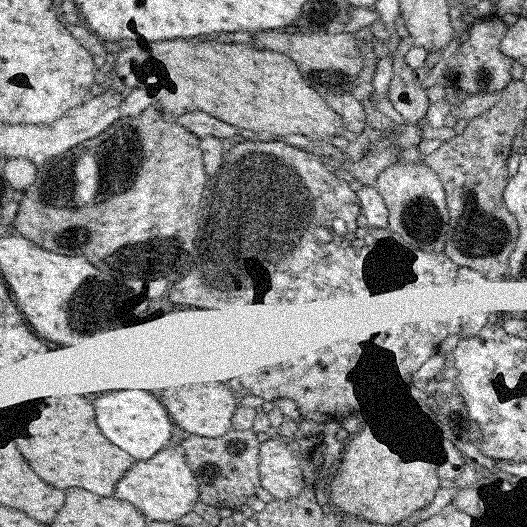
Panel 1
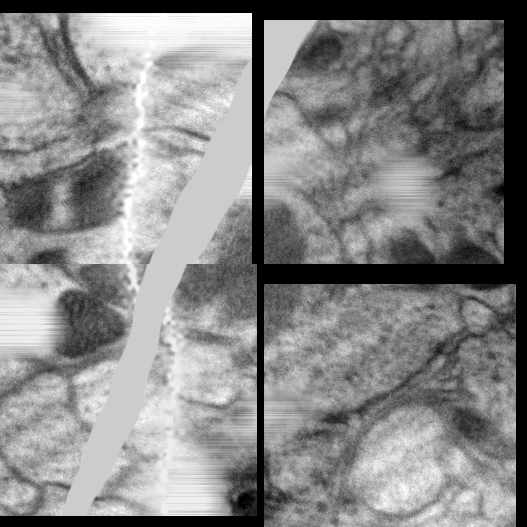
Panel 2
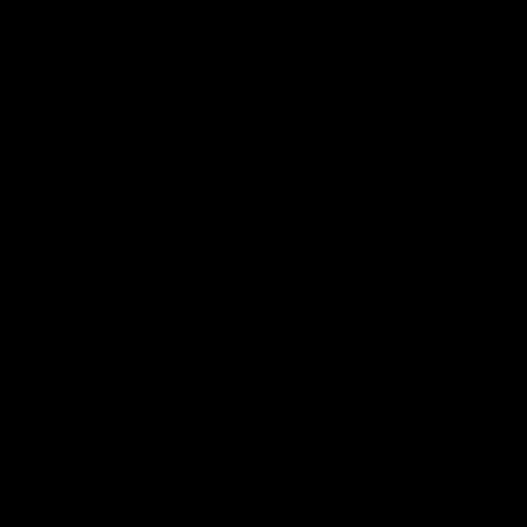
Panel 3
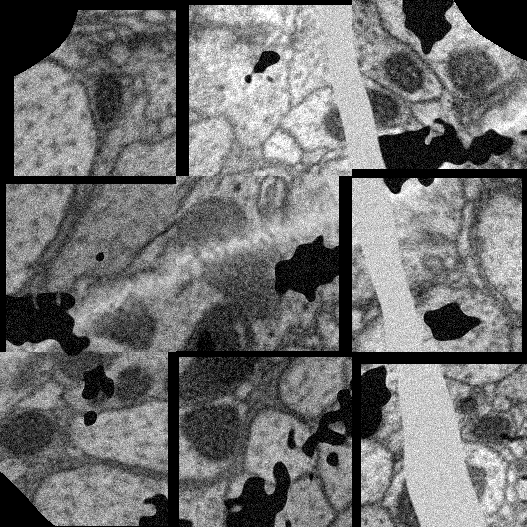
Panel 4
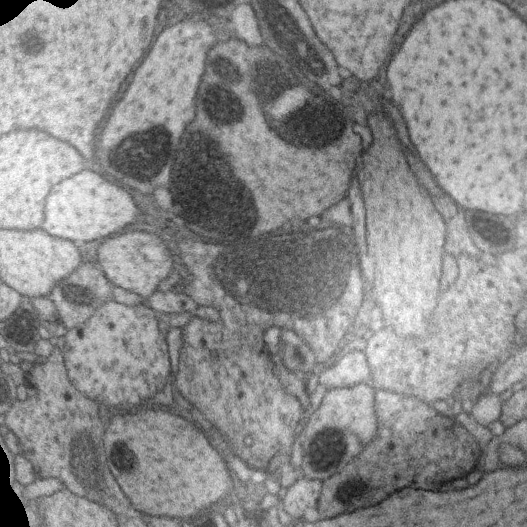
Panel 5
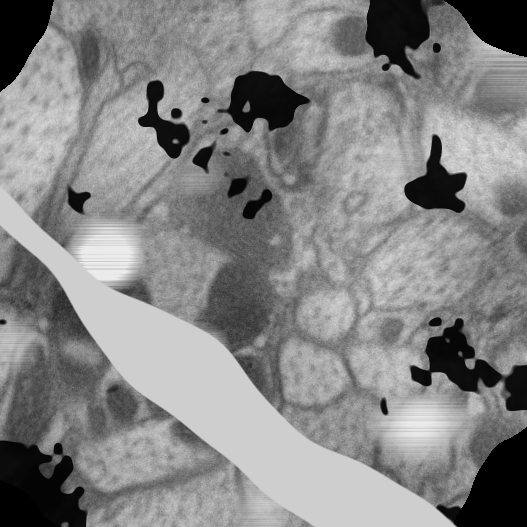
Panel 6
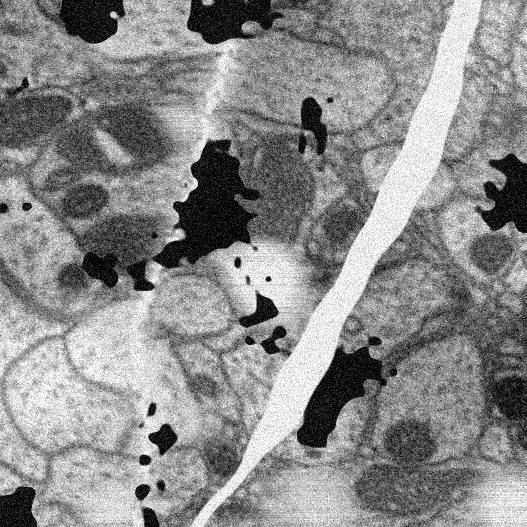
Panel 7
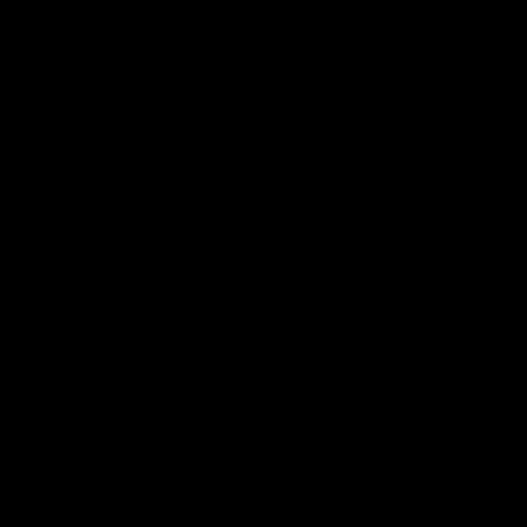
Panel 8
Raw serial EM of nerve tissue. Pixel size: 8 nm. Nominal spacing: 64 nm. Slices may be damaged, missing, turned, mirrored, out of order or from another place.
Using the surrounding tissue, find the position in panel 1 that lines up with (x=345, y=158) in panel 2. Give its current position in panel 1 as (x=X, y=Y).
(x=359, y=124)

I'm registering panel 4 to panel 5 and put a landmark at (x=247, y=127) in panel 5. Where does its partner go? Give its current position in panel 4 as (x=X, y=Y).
(x=144, y=352)

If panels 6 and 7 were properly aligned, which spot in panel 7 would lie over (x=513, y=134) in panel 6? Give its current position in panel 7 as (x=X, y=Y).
(x=478, y=423)

